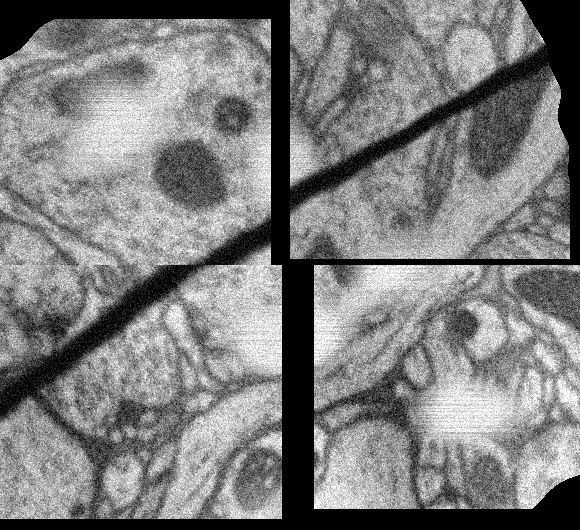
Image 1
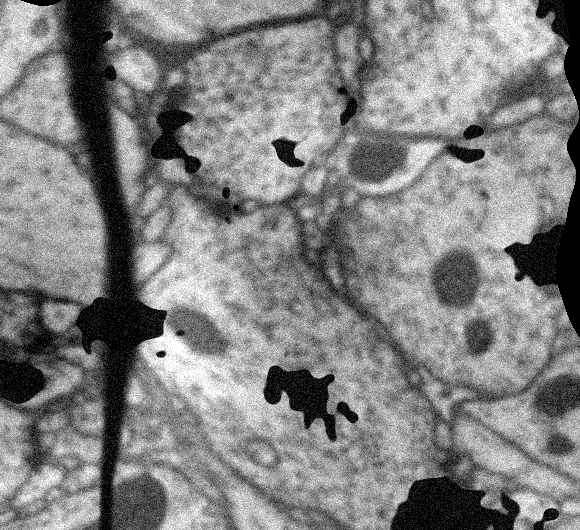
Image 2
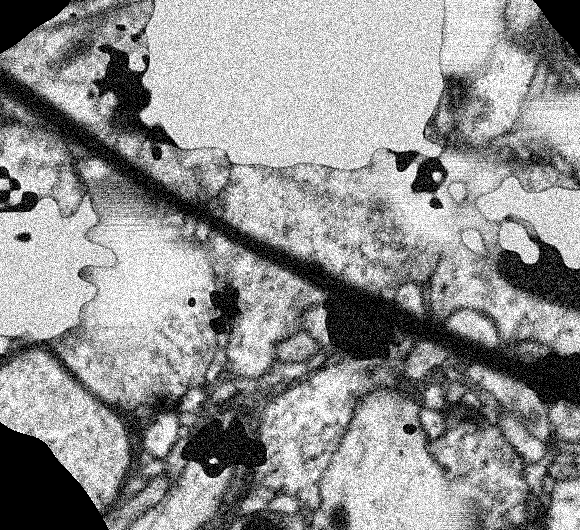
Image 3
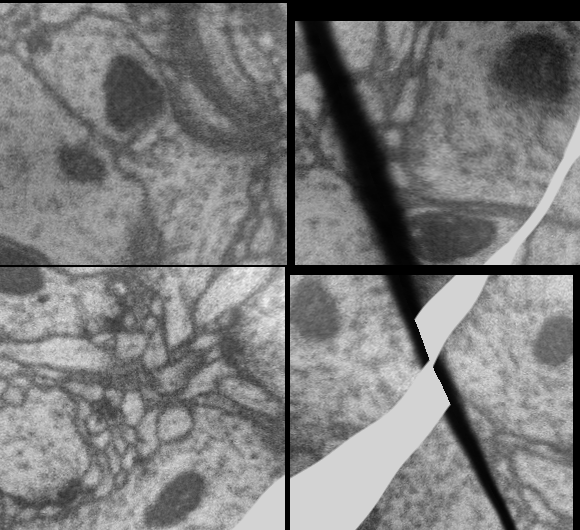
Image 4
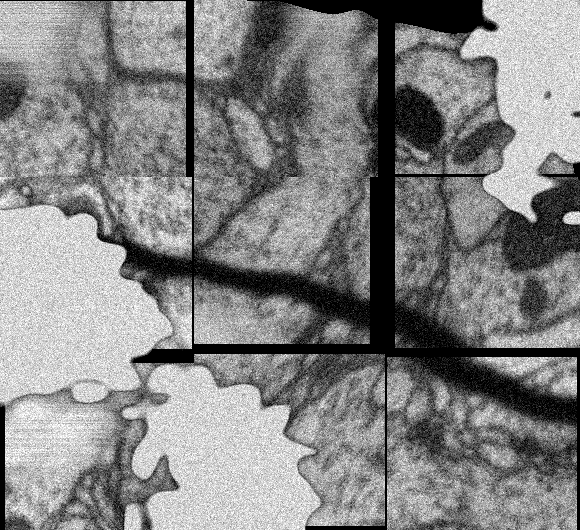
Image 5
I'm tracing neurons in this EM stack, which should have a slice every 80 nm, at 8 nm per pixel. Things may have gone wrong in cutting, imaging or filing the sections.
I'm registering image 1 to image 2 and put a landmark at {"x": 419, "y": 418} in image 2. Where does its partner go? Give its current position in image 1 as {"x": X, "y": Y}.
{"x": 333, "y": 133}

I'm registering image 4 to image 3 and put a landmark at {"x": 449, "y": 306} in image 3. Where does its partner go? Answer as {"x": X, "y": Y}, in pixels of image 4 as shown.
{"x": 202, "y": 415}

